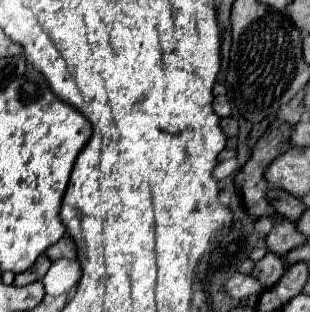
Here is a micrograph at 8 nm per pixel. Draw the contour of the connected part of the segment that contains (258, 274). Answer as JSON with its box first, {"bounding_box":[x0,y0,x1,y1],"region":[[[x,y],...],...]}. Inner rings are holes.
{"bounding_box":[252,253,286,289],"region":[[[268,253],[264,259],[256,261],[256,267],[252,271],[252,277],[260,279],[262,285],[268,289],[280,281],[280,277],[286,273],[286,261],[274,253]]]}

